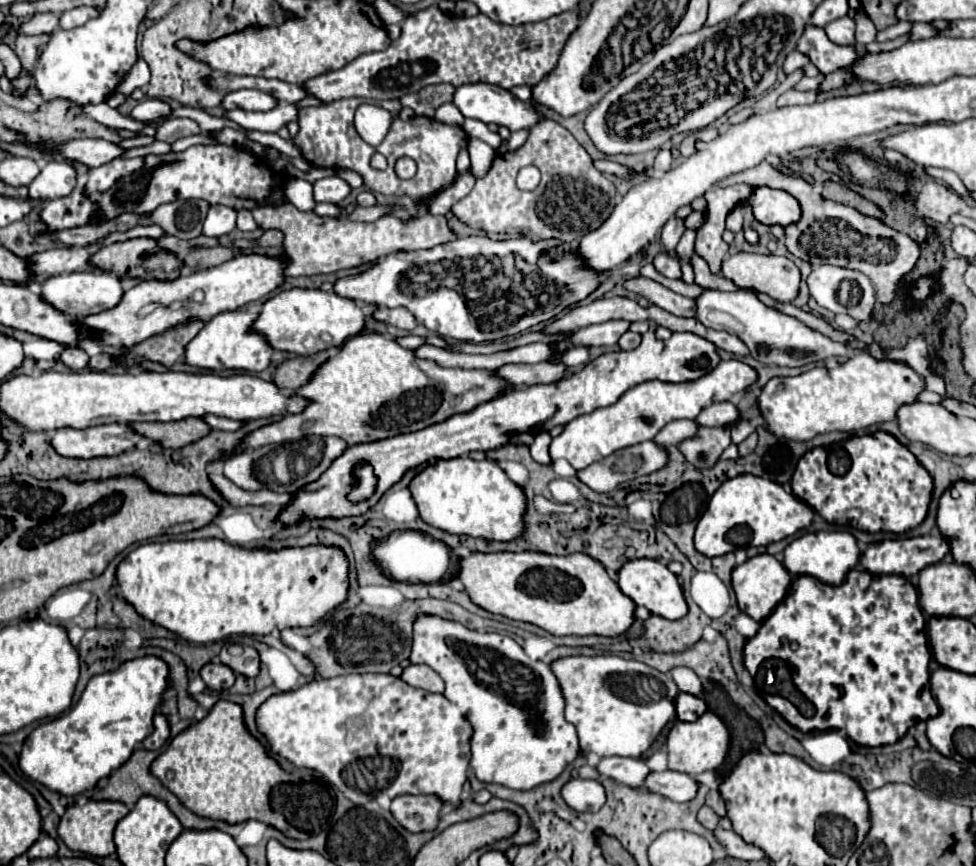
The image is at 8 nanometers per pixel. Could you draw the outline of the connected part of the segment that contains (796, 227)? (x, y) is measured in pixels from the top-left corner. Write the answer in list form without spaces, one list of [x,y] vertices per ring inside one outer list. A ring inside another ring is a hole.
[[[761,162],[751,170],[733,174],[733,178],[725,178],[725,182],[719,182],[719,186],[729,186],[729,184],[737,184],[737,182],[745,182],[749,186],[767,184],[767,186],[781,188],[781,190],[789,192],[791,196],[795,196],[801,204],[801,218],[783,228],[785,230],[783,242],[785,242],[787,250],[793,256],[803,258],[813,266],[829,262],[829,264],[845,266],[845,268],[867,274],[877,290],[877,298],[883,304],[889,304],[895,298],[899,278],[903,274],[911,272],[919,258],[919,246],[907,234],[889,228],[887,224],[883,224],[877,218],[863,216],[861,212],[857,212],[849,206],[823,198],[803,178],[783,174],[781,170],[773,168],[769,162]],[[837,220],[841,220],[841,222],[837,222]],[[807,242],[811,242],[811,244],[807,244]]]

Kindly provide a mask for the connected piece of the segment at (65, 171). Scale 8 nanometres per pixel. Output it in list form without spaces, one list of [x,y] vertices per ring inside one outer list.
[[[47,162],[37,178],[29,184],[27,198],[31,200],[53,200],[69,196],[75,188],[75,168],[67,162]]]

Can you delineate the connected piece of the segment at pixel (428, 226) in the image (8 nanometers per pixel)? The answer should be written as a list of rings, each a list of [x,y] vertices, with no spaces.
[[[289,202],[271,208],[257,206],[253,208],[253,218],[263,230],[283,230],[285,242],[281,248],[251,248],[251,252],[275,256],[285,252],[289,256],[289,266],[285,276],[313,276],[321,272],[335,272],[343,268],[357,268],[363,264],[371,264],[377,258],[397,252],[397,250],[423,250],[433,248],[449,238],[455,238],[447,226],[445,216],[425,214],[421,218],[411,218],[409,222],[401,222],[393,216],[383,216],[377,222],[351,222],[351,220],[335,220],[335,218],[319,218],[313,212],[301,212]]]

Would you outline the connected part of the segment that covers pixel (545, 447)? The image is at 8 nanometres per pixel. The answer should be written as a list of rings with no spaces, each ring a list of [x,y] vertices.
[[[539,432],[531,444],[531,456],[539,464],[551,464],[549,456],[549,444],[551,444],[551,434],[549,432]]]

